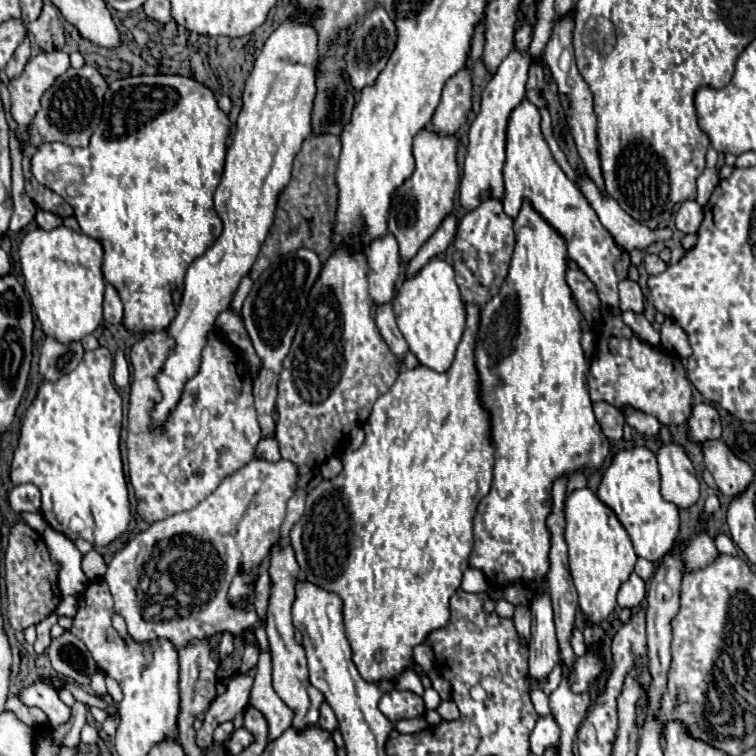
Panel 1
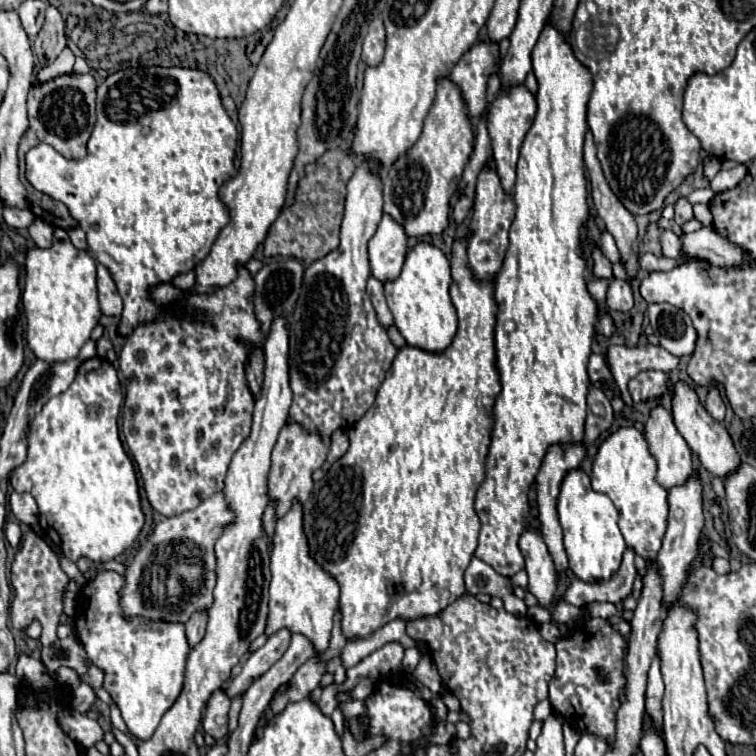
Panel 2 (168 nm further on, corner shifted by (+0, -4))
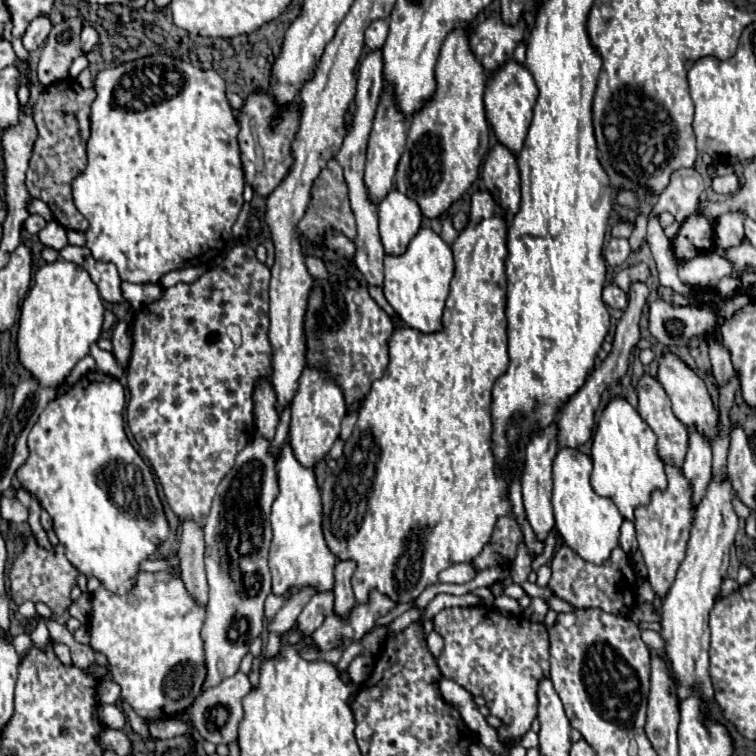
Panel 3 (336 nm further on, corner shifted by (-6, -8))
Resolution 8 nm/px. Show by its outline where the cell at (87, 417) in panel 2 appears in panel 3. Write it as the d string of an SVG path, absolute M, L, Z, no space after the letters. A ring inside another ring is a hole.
M104 372L86 374L66 394L54 398L44 408L28 434L28 460L16 470L16 478L22 488L36 496L42 508L52 516L54 532L66 548L66 558L76 564L86 578L96 576L102 586L114 594L130 592L134 588L140 564L170 538L170 524L166 520L150 466L126 438L122 410L122 384Z

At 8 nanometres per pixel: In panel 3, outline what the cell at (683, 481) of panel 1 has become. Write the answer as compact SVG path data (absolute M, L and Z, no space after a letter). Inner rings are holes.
M650 374L638 378L638 412L658 436L660 458L672 460L672 464L682 464L688 448L688 428L674 416L670 398Z

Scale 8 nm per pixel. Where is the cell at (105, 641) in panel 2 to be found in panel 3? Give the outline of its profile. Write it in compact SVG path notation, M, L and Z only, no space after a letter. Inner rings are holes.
M142 572L136 578L132 592L116 596L104 586L92 596L92 618L90 618L90 646L108 658L110 674L114 682L122 688L122 698L132 706L132 710L146 722L182 714L192 700L200 694L206 678L204 642L200 636L206 618L206 608L188 594L182 578L178 574Z

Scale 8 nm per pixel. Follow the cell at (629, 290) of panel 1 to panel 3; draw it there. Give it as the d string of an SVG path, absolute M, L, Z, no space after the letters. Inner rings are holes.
M608 284L608 286L604 288L604 292L602 292L602 300L604 300L606 306L616 308L616 310L626 308L626 304L628 304L628 296L626 296L626 292L620 290L616 284Z

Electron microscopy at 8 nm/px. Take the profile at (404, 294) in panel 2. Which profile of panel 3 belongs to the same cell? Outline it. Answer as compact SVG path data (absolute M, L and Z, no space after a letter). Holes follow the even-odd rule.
M420 228L404 254L384 256L384 296L404 324L420 332L436 332L440 330L440 316L450 292L452 274L454 262L450 246L430 228Z

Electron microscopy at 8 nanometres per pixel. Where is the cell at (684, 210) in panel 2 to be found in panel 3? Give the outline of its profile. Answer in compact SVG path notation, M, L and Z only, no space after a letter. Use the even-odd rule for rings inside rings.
M680 168L670 174L670 182L660 194L658 204L652 208L650 218L660 212L674 214L676 222L684 222L700 202L700 194L704 190L702 176L694 168Z

